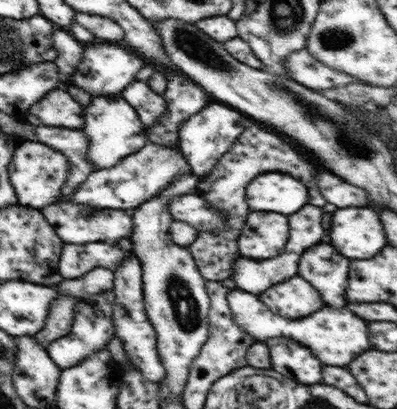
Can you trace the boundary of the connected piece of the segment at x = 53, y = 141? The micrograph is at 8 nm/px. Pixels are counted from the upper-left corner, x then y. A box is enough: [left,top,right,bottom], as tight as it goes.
[35,126,95,198]

